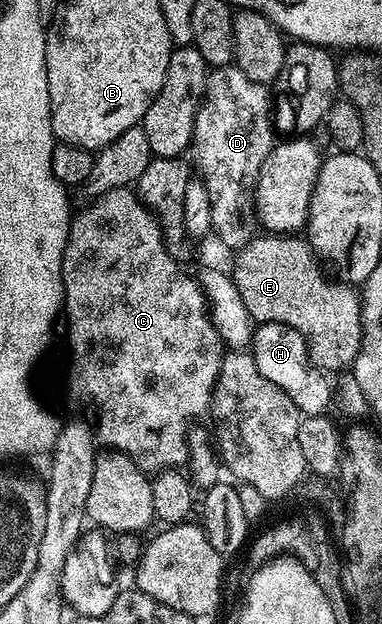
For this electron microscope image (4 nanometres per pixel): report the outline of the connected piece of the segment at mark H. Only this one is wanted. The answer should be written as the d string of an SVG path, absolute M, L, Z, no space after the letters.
M260 324L252 333L250 351L258 371L270 378L274 386L286 390L304 416L318 416L329 411L334 400L334 388L323 371L310 366L308 343L304 337L285 324Z

